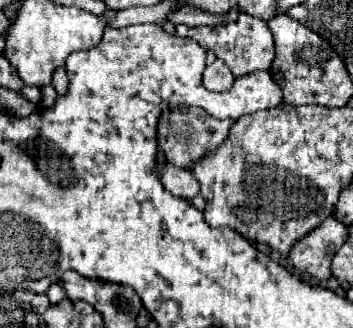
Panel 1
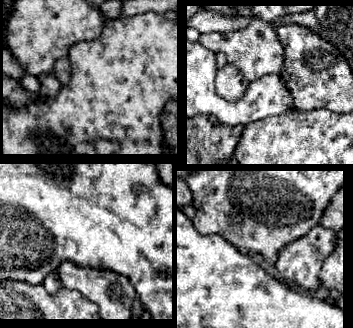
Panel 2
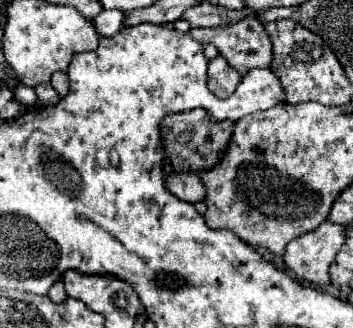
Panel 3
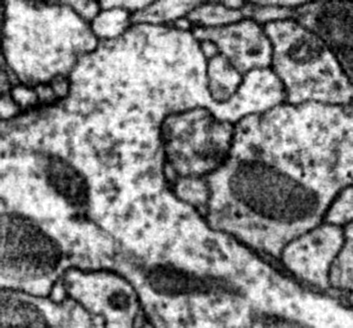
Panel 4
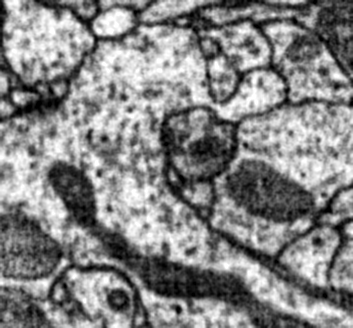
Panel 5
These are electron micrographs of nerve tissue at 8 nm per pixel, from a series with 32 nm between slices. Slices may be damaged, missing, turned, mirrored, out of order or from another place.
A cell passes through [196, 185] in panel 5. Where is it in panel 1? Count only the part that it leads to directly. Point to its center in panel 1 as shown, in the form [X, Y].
[179, 182]

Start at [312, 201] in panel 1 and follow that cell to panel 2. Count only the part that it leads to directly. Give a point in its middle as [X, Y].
[269, 181]

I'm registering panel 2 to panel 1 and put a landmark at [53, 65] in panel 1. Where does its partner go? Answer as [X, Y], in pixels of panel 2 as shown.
[55, 54]

